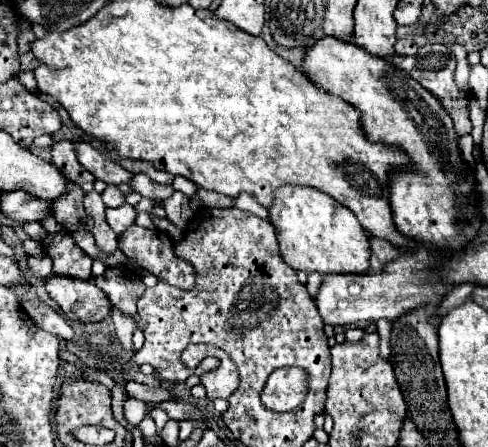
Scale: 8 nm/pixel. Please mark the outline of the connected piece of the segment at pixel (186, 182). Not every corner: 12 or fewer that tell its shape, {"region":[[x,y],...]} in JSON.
{"region":[[176,177],[172,187],[184,195],[196,195],[196,183]]}

